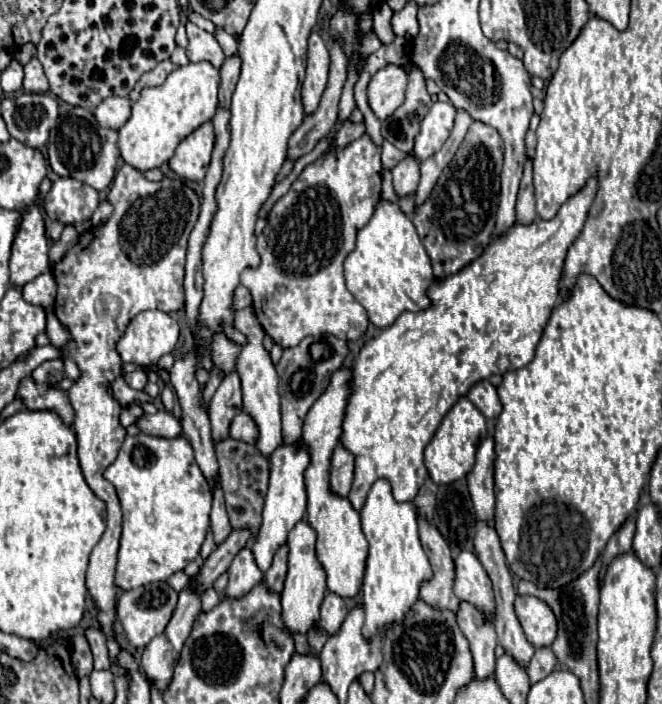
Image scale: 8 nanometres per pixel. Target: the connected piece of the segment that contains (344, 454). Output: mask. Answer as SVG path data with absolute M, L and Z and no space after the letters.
M339 444L331 460L331 488L339 496L349 494L351 482L353 482L353 470L355 470L355 456Z

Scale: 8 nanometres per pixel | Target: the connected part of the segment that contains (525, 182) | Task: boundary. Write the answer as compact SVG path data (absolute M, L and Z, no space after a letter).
M527 158L519 196L517 196L517 220L521 224L531 224L531 220L535 218L537 218L537 210L535 210L535 190L533 190L533 160Z

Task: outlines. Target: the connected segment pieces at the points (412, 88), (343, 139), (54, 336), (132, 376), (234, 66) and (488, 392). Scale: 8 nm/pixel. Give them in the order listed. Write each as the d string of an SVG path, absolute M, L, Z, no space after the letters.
M411 66L405 102L387 120L381 122L383 138L395 144L399 150L411 152L415 132L419 132L419 124L431 104L433 102L425 88L423 72L417 66Z
M345 120L345 122L343 122L343 126L341 126L341 130L339 130L339 132L337 132L337 136L335 136L333 146L343 148L345 144L349 144L351 140L357 140L357 138L359 138L359 136L363 136L363 134L365 134L365 122L355 124L355 122L351 122L351 120Z
M45 308L45 314L47 314L47 330L45 330L45 332L47 332L51 344L57 346L57 348L61 348L61 346L67 344L67 340L71 340L71 338L67 336L67 330L59 324L53 308Z
M143 370L129 372L129 374L125 374L123 378L125 378L125 382L127 382L131 388L135 388L135 390L143 390L145 384L147 384L147 374L145 374Z
M231 56L221 66L221 86L219 86L219 106L231 106L231 94L235 90L235 80L239 80L239 56Z
M481 380L477 382L469 392L467 392L467 398L483 412L485 418L495 418L499 416L499 396L497 396L497 390L491 382L487 380Z

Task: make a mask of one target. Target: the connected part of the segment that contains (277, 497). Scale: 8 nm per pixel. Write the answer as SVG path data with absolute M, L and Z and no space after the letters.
M301 444L279 446L271 454L271 480L269 480L269 492L265 496L265 506L263 506L263 522L261 522L257 538L253 540L253 546L251 546L255 564L259 566L261 572L269 570L275 552L287 542L289 530L305 516L307 492L305 492L303 472L305 472L307 464L309 464L309 456Z

